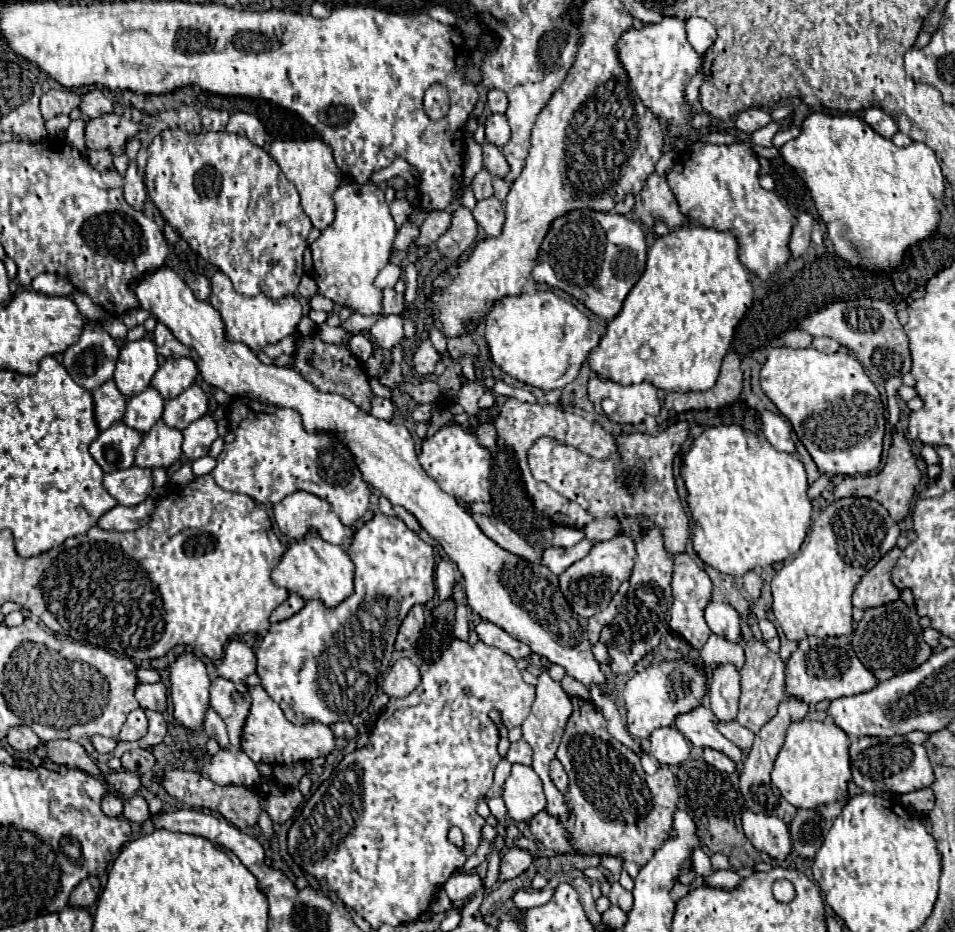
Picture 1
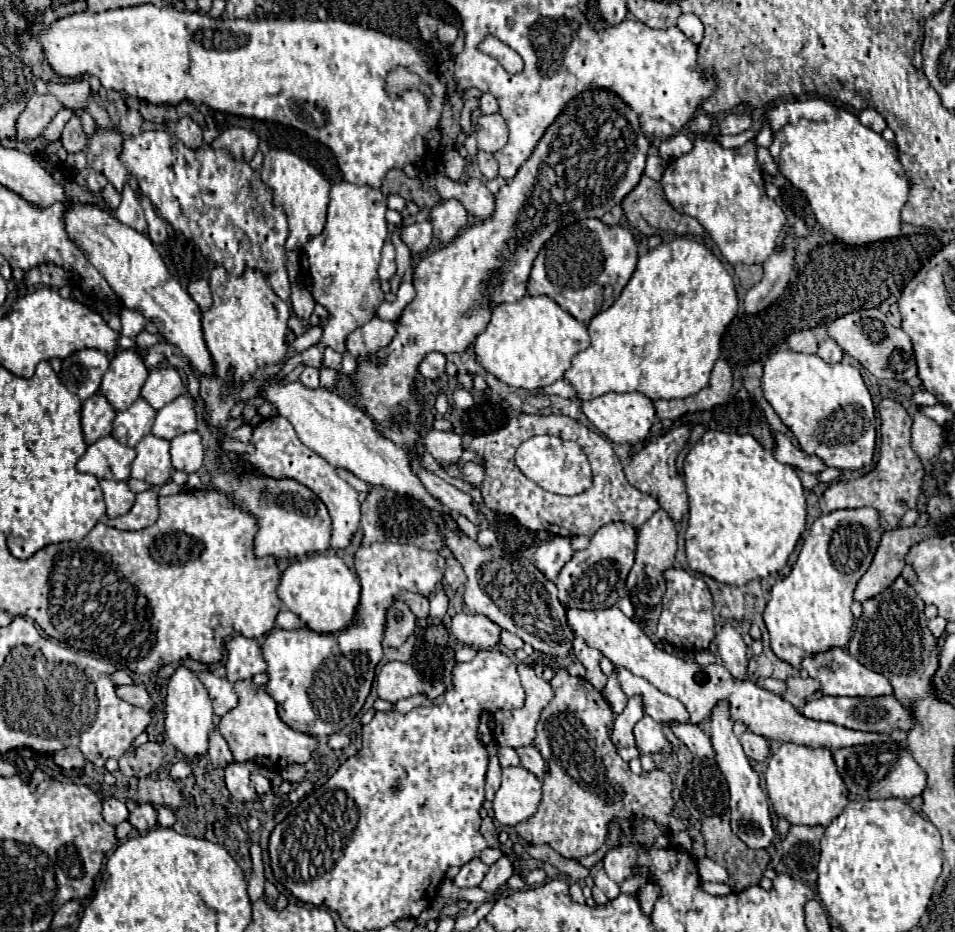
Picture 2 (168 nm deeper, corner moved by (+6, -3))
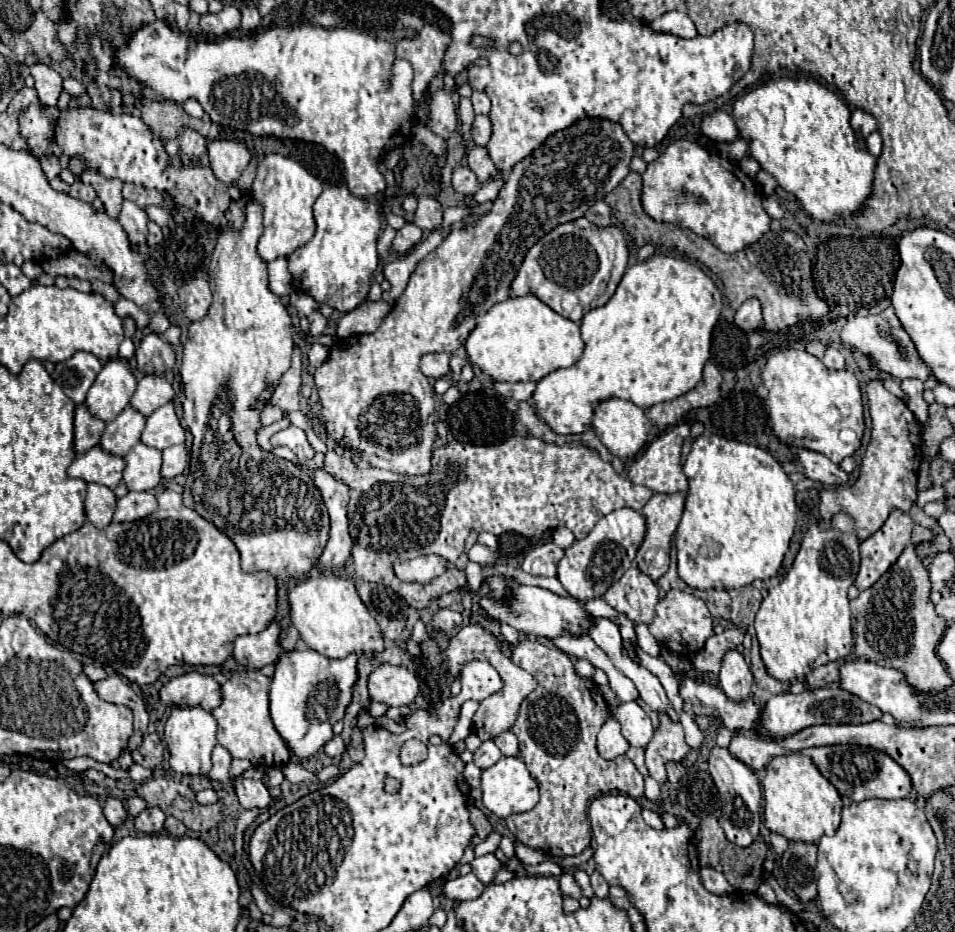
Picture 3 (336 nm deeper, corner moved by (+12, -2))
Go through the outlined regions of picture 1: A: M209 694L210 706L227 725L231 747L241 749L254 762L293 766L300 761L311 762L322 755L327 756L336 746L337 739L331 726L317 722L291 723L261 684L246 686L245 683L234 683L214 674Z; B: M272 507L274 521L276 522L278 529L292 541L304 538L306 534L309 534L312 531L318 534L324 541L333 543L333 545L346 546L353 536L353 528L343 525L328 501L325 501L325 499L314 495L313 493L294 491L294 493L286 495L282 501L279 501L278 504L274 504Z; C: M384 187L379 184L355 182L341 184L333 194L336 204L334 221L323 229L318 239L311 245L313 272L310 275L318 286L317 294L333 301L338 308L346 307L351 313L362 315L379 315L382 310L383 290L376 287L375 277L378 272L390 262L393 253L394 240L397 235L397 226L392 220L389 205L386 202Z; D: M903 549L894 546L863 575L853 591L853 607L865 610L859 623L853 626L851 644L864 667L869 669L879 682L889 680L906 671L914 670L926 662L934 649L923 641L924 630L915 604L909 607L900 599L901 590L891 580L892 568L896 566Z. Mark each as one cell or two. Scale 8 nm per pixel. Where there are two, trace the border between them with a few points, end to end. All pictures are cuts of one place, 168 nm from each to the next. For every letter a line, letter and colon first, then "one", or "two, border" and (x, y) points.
A: two, border (247, 686), (250, 705), (240, 731), (240, 748)
B: one
C: one
D: two, border (899, 599), (869, 607), (865, 610)

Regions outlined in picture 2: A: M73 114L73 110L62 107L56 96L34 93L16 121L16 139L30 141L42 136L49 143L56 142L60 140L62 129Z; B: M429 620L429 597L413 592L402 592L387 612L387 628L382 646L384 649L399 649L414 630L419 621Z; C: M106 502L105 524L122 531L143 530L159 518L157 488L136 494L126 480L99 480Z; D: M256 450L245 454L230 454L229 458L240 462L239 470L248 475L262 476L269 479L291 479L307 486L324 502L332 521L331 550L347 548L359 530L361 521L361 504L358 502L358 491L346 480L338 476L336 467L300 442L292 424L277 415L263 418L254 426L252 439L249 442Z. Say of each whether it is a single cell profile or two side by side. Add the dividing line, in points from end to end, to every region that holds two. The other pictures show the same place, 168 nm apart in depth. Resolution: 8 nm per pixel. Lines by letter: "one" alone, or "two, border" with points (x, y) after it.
A: two, border (62, 107), (45, 126), (42, 135)
B: two, border (397, 599), (401, 599), (405, 603), (418, 621)
C: two, border (136, 494), (132, 506), (126, 513), (106, 518)
D: one

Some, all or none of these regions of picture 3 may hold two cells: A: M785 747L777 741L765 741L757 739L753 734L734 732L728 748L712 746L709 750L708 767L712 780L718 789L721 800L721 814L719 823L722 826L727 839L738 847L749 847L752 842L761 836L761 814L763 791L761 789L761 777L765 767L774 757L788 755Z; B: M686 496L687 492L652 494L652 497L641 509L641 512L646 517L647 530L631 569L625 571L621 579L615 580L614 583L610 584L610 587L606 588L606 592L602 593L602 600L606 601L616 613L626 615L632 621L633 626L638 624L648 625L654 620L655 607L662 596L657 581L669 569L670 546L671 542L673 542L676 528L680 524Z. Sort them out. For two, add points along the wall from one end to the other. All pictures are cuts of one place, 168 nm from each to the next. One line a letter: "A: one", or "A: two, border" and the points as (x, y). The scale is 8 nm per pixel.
A: two, border (728, 748), (727, 750), (734, 757), (758, 773)
B: two, border (632, 566), (636, 566), (656, 581)

